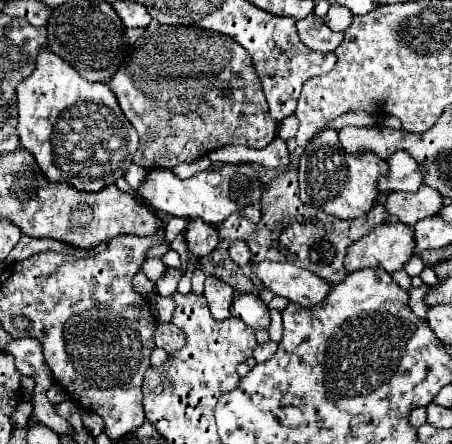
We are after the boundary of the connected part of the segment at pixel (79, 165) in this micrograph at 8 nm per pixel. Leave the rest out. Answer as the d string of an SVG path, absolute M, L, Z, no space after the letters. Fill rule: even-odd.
M41 50L35 58L35 70L17 86L17 108L19 108L19 140L29 150L43 174L51 182L67 182L77 190L99 192L101 188L115 184L133 162L133 154L139 148L139 136L125 114L119 110L119 102L105 82L83 80L67 62L55 56L51 50Z

